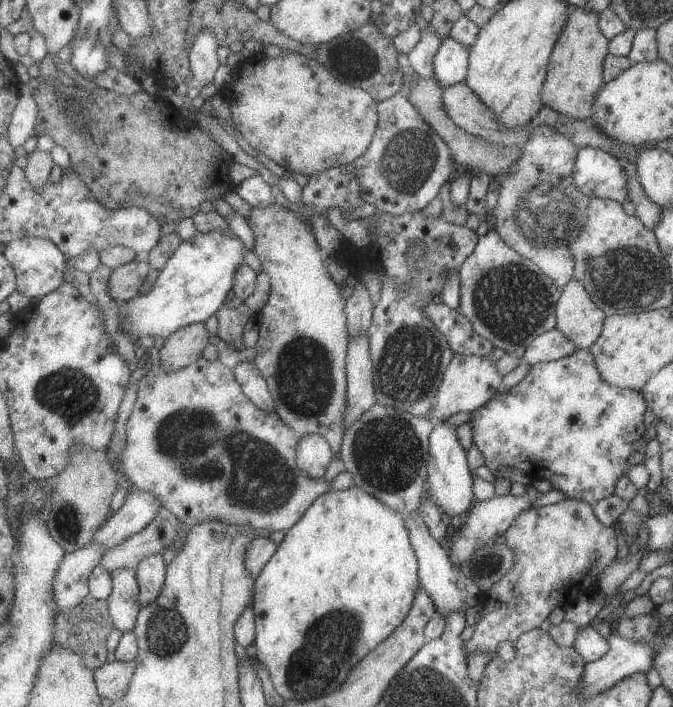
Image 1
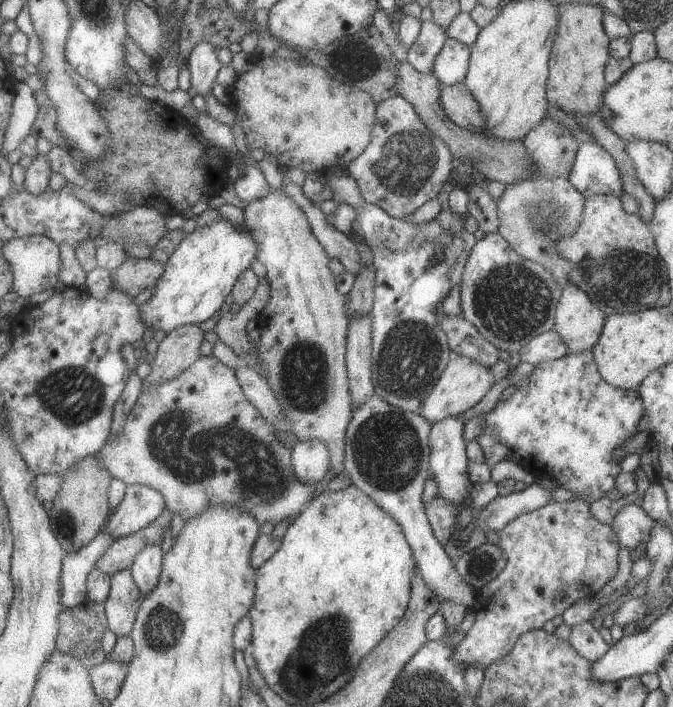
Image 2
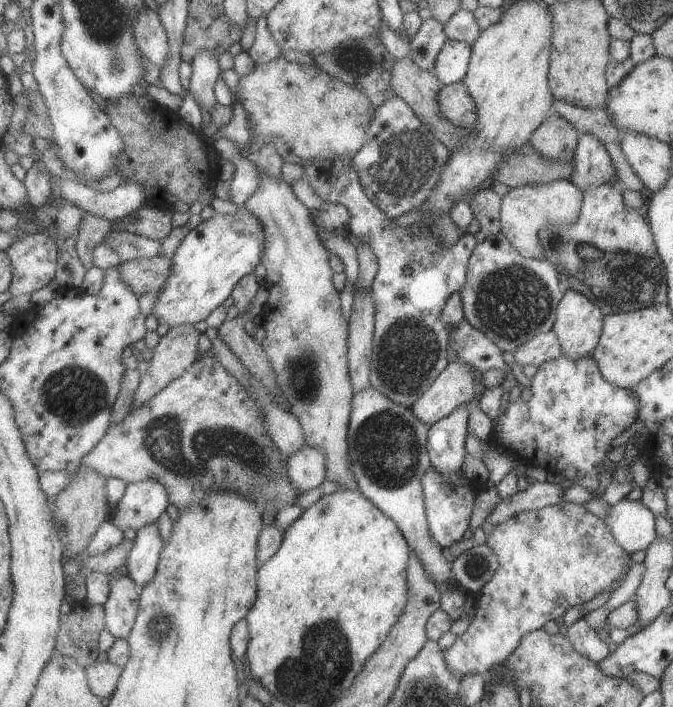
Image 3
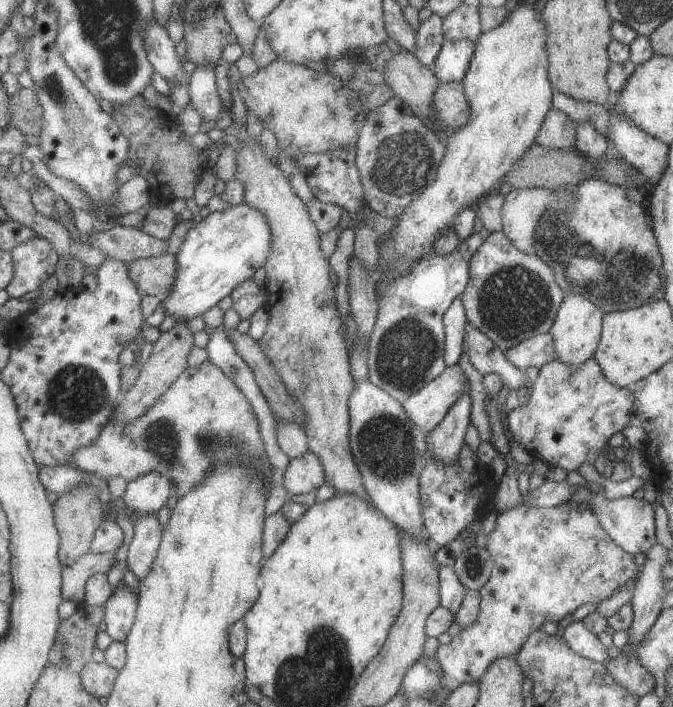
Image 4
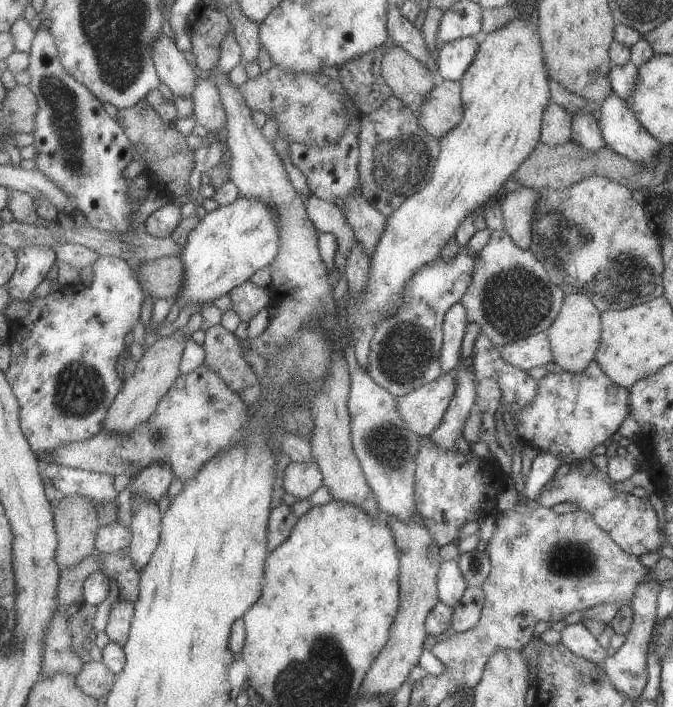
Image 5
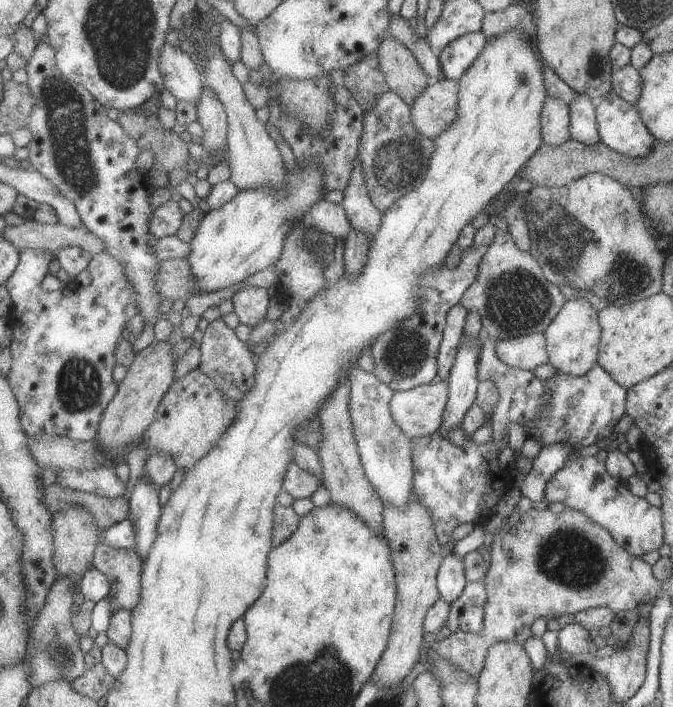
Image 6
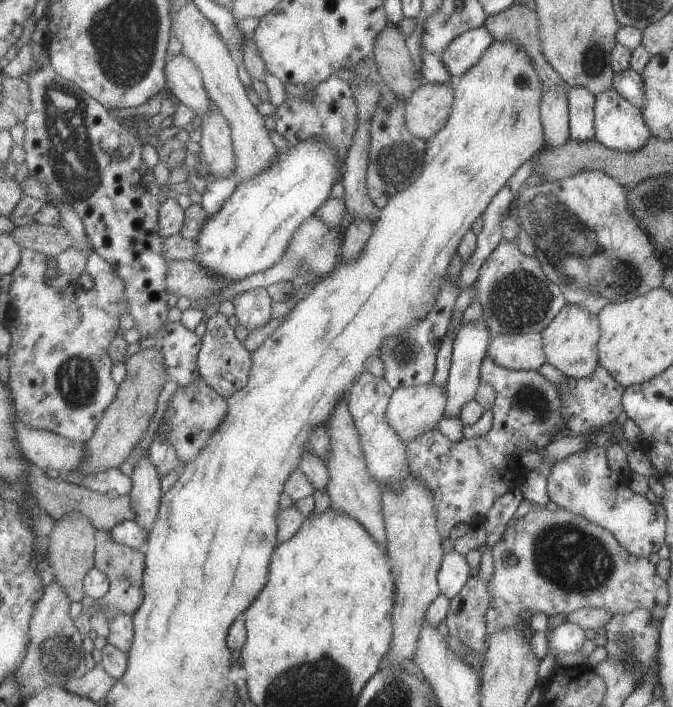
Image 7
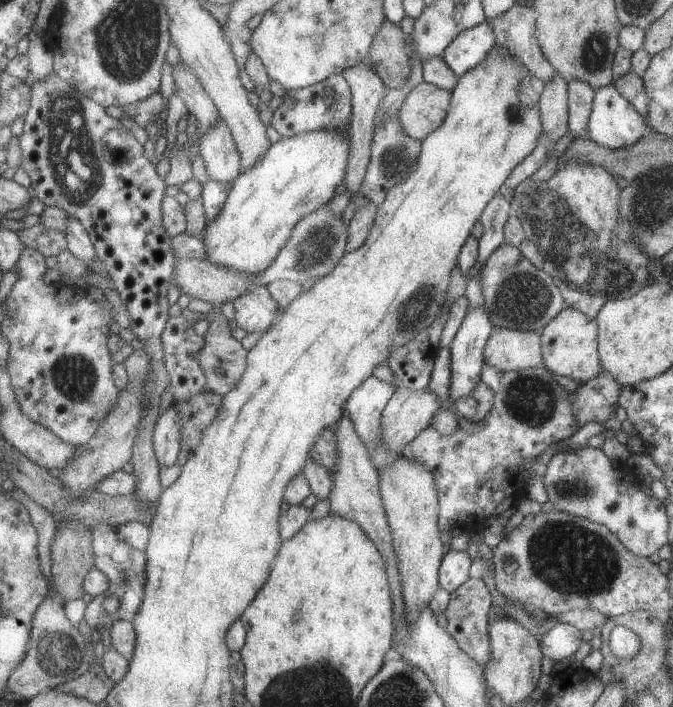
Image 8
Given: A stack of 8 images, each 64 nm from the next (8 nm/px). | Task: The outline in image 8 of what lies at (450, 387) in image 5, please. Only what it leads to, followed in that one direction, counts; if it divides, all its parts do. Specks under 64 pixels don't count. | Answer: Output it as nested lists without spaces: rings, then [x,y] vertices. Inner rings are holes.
[[[398,387],[384,410],[384,441],[390,449],[403,452],[412,440],[430,426],[431,418],[444,402],[429,388]]]

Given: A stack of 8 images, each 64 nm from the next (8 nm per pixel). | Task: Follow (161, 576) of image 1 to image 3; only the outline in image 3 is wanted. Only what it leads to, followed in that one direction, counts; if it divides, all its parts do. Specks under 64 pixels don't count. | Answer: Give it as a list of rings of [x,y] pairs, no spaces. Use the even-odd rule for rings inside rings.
[[[156,523],[145,525],[136,533],[136,545],[131,551],[127,568],[128,574],[135,579],[135,582],[145,588],[156,578],[164,544]]]

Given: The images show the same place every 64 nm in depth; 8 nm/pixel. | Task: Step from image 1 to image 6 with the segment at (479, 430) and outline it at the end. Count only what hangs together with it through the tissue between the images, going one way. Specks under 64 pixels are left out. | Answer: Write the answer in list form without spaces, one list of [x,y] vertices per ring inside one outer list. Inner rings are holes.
[[[597,363],[584,375],[573,376],[557,371],[554,376],[543,381],[548,389],[546,401],[536,410],[536,415],[528,422],[525,436],[539,442],[541,447],[547,445],[569,445],[574,454],[587,454],[592,444],[611,434],[619,418],[625,414],[626,389],[619,386]]]

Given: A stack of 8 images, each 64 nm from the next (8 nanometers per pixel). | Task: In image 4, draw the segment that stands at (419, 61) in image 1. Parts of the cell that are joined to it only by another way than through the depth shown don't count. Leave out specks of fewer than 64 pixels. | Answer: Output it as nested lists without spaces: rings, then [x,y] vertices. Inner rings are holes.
[[[431,13],[418,30],[417,44],[414,50],[414,54],[421,64],[429,68],[433,67],[433,62],[443,41],[442,18]]]

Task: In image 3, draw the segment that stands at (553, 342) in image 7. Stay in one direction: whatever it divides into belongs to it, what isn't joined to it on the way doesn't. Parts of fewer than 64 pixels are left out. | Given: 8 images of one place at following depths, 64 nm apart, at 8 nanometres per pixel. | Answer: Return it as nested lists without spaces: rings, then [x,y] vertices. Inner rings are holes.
[[[567,290],[556,306],[553,334],[563,356],[571,360],[590,355],[597,346],[604,314],[586,296]]]

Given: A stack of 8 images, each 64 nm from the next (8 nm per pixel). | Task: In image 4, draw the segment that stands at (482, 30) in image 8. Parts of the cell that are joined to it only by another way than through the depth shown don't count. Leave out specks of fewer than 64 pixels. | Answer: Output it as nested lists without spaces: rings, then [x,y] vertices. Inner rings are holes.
[[[467,39],[444,40],[432,67],[437,80],[441,83],[461,81],[468,70],[475,48],[474,42]]]

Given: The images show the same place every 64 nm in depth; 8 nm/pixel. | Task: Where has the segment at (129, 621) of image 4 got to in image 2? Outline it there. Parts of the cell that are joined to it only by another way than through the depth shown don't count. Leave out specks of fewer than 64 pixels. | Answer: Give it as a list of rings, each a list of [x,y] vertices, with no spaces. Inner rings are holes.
[[[131,569],[117,572],[112,576],[112,592],[105,603],[109,629],[119,637],[133,633],[144,593],[133,578]]]

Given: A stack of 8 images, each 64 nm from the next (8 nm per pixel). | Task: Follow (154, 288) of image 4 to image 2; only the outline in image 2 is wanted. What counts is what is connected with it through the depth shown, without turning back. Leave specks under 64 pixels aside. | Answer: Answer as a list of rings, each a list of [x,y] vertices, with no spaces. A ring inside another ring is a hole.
[[[130,258],[120,268],[112,272],[112,283],[117,290],[137,298],[145,288],[159,286],[161,276],[164,276],[167,264],[161,264],[153,258]]]

